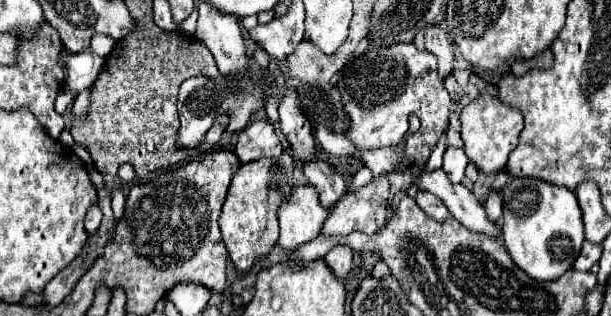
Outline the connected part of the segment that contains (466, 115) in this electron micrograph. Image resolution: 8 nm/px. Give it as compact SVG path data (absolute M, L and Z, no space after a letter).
M481 94L473 102L469 102L463 112L461 112L461 136L465 142L465 154L469 160L485 174L497 174L501 168L505 168L505 162L513 148L519 142L519 134L523 130L523 114L501 102L497 96L491 94Z

